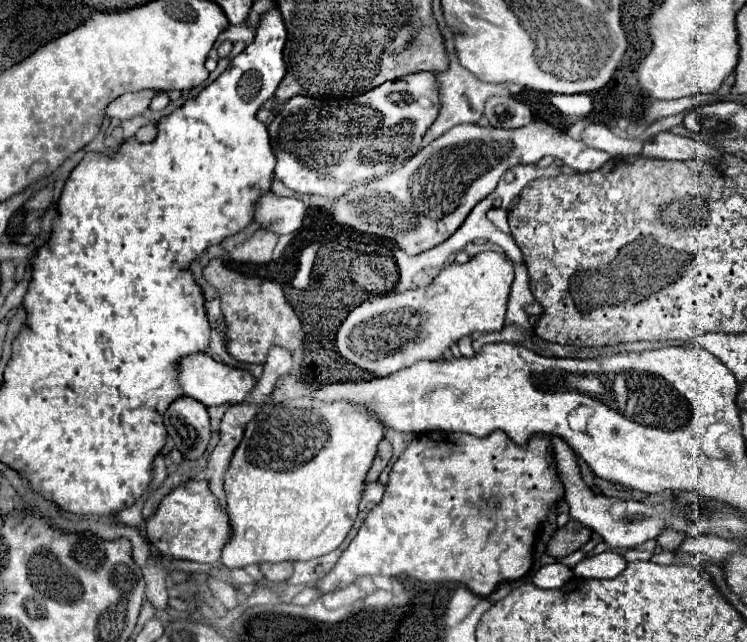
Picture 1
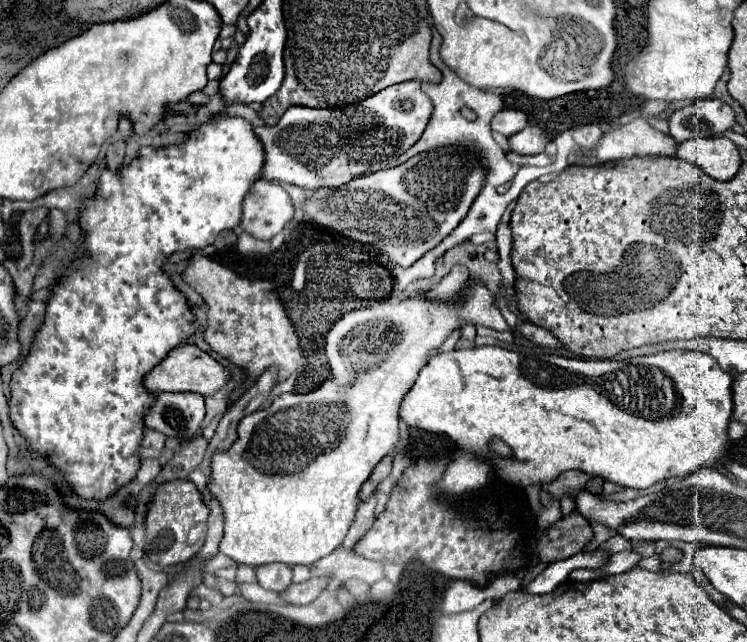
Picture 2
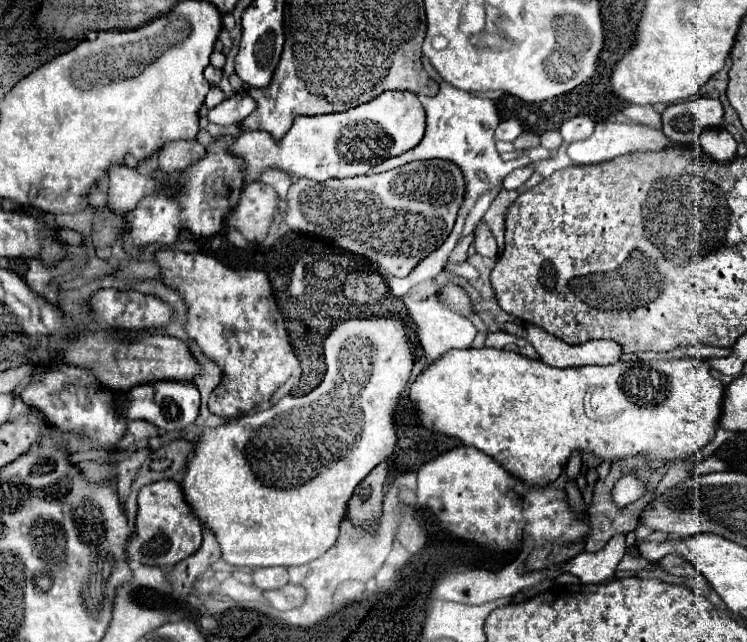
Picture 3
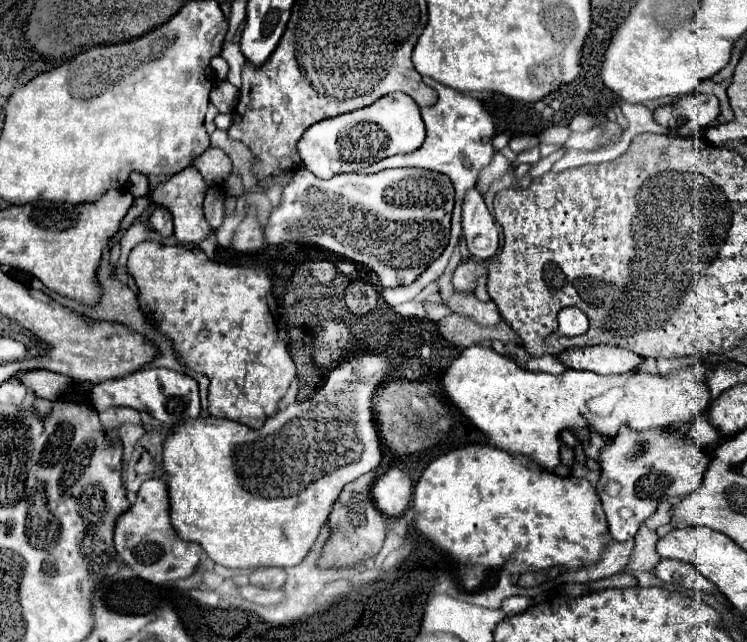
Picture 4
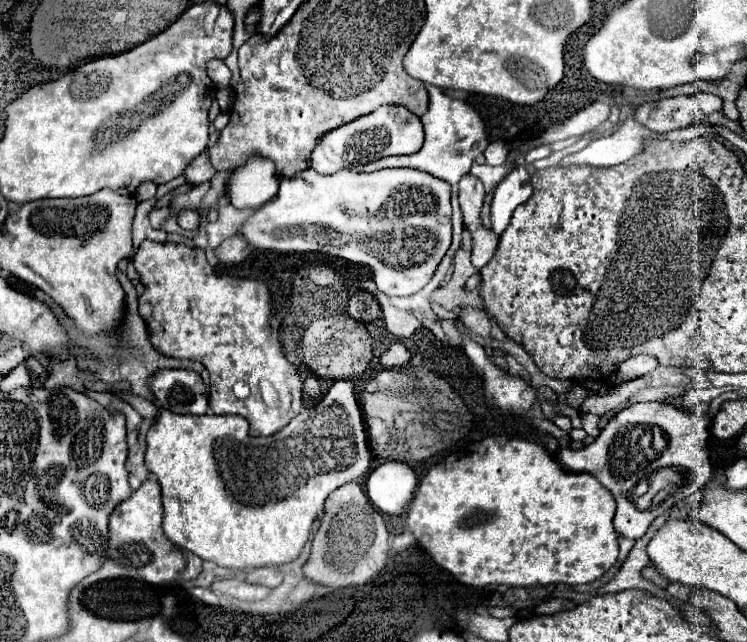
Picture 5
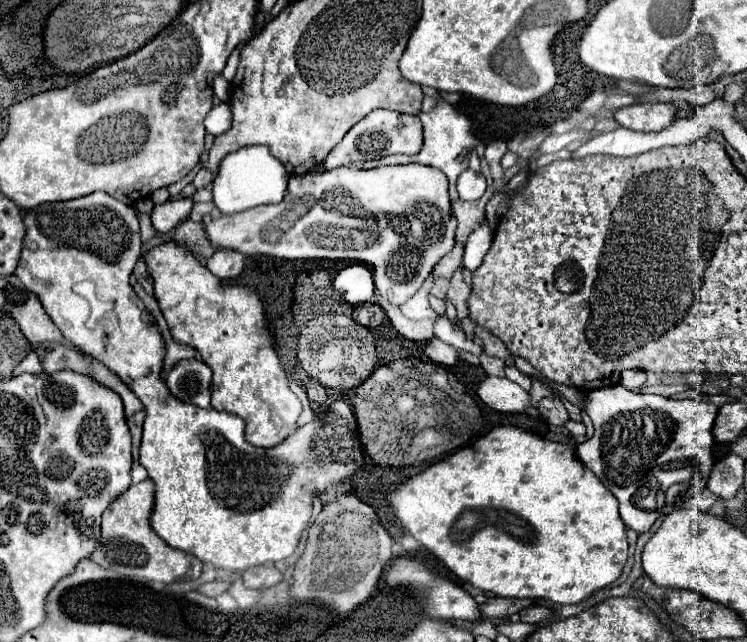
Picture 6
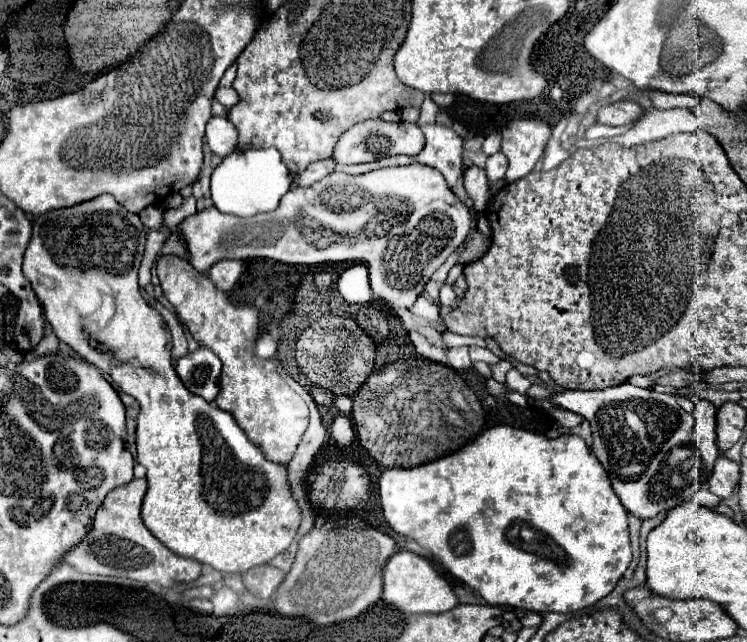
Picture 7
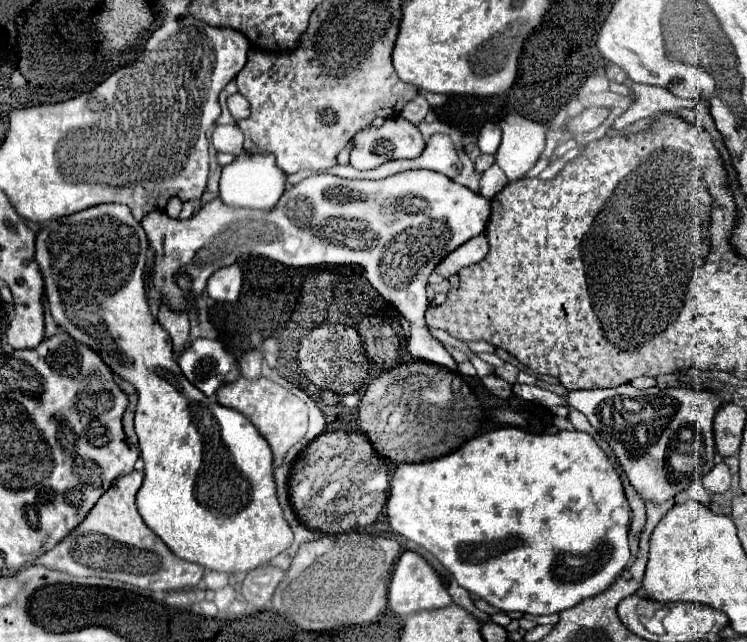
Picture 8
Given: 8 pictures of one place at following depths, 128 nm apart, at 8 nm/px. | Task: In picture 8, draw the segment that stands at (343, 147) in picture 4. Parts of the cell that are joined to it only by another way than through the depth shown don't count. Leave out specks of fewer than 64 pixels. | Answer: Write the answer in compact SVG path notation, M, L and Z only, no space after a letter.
M402 116L396 118L386 118L386 122L380 128L364 128L354 136L354 150L350 154L350 164L358 170L372 170L382 166L388 160L398 160L398 158L418 158L424 150L424 138L420 130L404 120Z

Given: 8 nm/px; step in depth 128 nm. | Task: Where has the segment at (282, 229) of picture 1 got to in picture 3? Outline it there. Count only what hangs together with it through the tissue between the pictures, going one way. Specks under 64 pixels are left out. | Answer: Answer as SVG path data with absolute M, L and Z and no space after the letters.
M262 182L246 184L238 206L232 210L230 224L240 230L248 242L264 242L272 216L278 210L278 194Z

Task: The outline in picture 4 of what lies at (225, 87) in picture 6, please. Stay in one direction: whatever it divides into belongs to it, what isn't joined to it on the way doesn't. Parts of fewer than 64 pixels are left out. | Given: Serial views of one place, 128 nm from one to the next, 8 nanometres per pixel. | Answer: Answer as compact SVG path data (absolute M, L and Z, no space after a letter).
M216 56L216 58L212 58L212 62L210 62L210 66L212 66L212 70L214 70L214 74L220 78L220 80L226 80L226 76L228 76L228 64L226 64L226 60L222 58L222 56Z

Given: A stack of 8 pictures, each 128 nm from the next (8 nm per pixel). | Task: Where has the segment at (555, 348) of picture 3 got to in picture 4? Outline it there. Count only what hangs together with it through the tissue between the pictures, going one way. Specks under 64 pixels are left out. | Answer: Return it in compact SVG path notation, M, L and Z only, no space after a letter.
M596 346L596 348L578 348L578 350L574 348L568 354L560 354L558 360L568 368L590 370L602 376L634 372L644 362L642 356L616 346Z

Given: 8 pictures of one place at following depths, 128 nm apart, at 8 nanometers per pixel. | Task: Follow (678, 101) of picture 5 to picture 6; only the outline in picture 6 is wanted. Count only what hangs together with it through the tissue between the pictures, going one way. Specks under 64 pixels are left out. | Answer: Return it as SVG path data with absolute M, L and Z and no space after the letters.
M632 104L626 108L616 110L614 120L630 130L642 132L656 132L668 126L676 118L676 108L672 104Z

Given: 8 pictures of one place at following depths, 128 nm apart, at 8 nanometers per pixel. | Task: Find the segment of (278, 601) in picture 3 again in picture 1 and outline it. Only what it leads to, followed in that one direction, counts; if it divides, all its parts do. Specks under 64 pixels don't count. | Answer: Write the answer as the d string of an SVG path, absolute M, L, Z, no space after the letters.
M496 430L486 438L448 432L414 436L406 452L392 466L382 502L368 512L338 564L316 582L316 590L326 594L348 586L358 576L366 574L406 574L422 582L458 582L478 596L490 596L500 582L518 580L530 570L536 528L546 520L560 498L562 486L556 476L552 448L534 448L534 444L516 448L502 430Z

